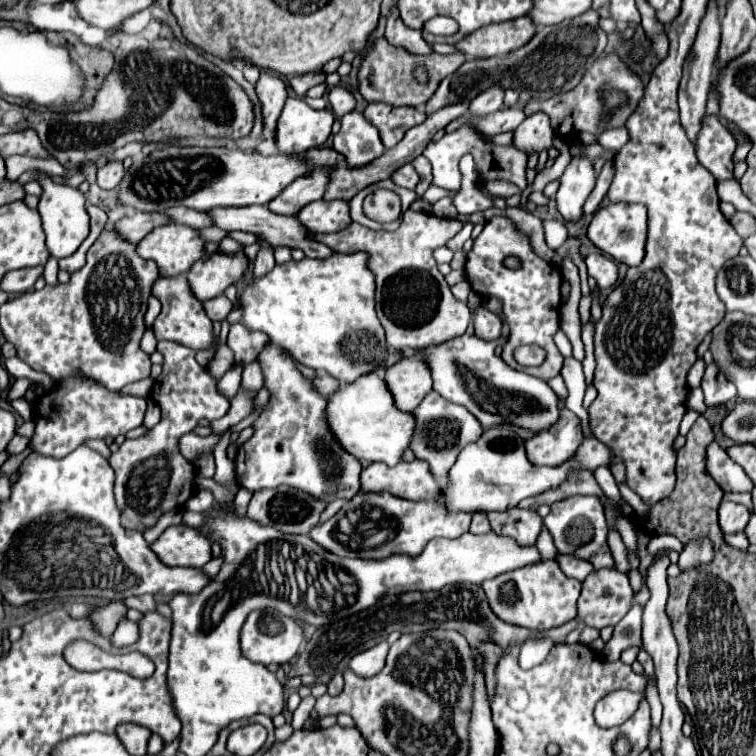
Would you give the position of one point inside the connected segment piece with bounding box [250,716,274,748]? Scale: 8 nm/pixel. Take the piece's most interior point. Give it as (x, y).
(264, 720)

